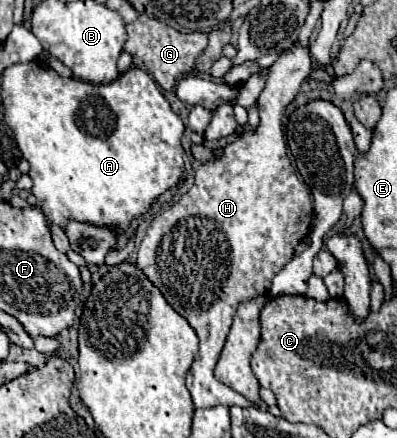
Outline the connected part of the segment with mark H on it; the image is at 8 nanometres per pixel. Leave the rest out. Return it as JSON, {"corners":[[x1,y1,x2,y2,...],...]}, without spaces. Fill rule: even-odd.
{"corners":[[290,46,278,56,278,60,268,68,266,86,258,98,260,124,242,132,234,142,230,142,222,156,200,164,194,174,192,188,152,220,144,240,138,246,136,266,154,282,154,286,160,288,168,304,188,320,200,338,200,350,186,374,186,386,192,394,194,408,226,404,228,398,232,398,232,404,240,404,244,408,256,406,252,400,216,380,214,366,222,352,238,302,266,294,276,272,292,260,296,246,310,232,312,196,288,160,286,138,282,132,282,112,294,100,302,80,310,74,310,70,312,58,308,46]]}

